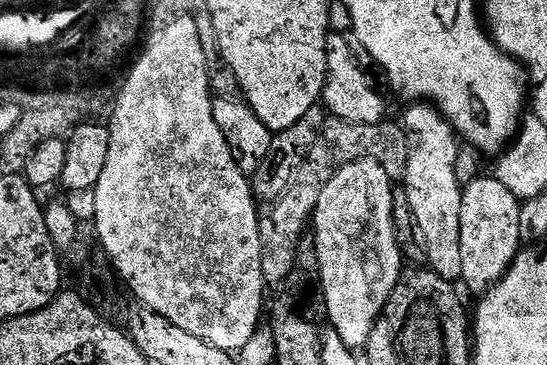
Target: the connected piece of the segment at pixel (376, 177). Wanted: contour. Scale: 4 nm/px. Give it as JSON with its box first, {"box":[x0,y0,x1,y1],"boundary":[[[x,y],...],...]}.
{"box":[311,159,403,340],"boundary":[[[356,159],[354,163],[345,164],[335,172],[334,176],[331,177],[331,181],[323,189],[317,208],[314,210],[311,235],[313,233],[313,239],[317,242],[317,267],[315,266],[315,271],[321,284],[321,295],[325,298],[325,315],[327,316],[327,323],[329,323],[328,326],[343,337],[361,335],[362,340],[369,339],[371,329],[375,329],[377,320],[385,314],[385,307],[389,303],[395,285],[401,282],[403,266],[401,267],[401,251],[397,248],[397,227],[393,224],[393,187],[395,187],[394,180],[387,177],[383,165],[379,165],[373,159]]]}

